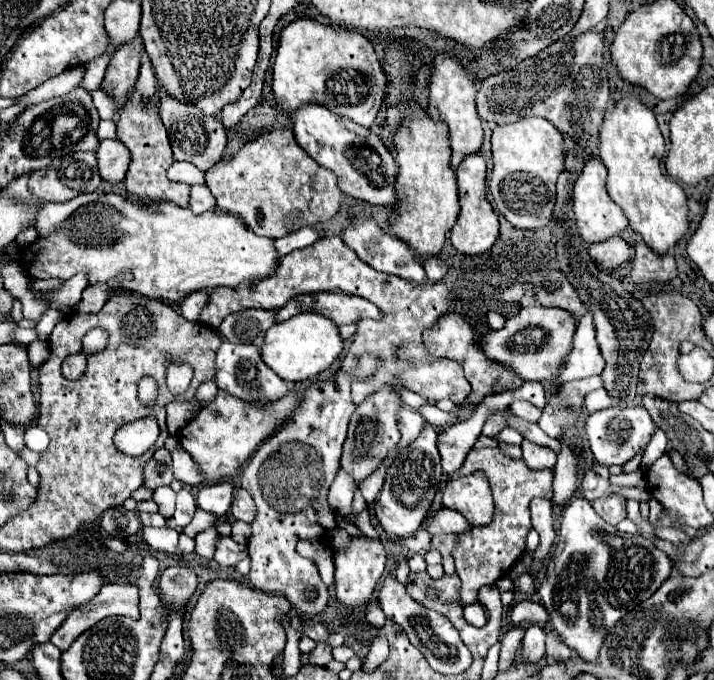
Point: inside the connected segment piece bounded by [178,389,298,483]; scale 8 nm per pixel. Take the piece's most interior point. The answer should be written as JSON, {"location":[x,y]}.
{"location":[224,434]}

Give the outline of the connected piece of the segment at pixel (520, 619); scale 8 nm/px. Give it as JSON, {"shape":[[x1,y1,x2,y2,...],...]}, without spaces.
{"shape":[[522,601,522,603,516,603,512,607,510,621,512,621,512,625,520,625,520,623,544,625,544,623,548,623,548,613,546,613,546,609,540,603]]}

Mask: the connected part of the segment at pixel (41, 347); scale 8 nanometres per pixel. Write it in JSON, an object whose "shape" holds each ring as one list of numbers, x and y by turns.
{"shape":[[34,341,34,343,30,343,28,357,30,357,30,363,32,363,34,367,40,367,40,365,50,357,50,349,48,349,48,345,42,343,42,341]]}

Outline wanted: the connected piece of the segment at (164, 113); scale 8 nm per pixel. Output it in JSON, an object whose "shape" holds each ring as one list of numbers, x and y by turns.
{"shape":[[160,87,158,113,160,113,160,119,166,127,166,131,168,131,176,161,190,161,200,171,206,171,206,169,210,169,210,165,216,165,222,159,222,153,226,147,226,129,216,115,212,115,212,117,204,115,196,105,186,103,186,101,178,101,176,97,168,95,164,87]]}

